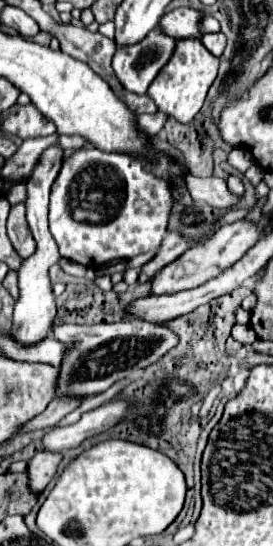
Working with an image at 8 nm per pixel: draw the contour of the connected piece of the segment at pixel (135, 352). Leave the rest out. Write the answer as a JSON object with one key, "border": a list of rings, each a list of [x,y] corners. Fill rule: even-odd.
{"border":[[[120,321],[100,325],[62,325],[54,327],[54,337],[66,345],[64,359],[58,367],[56,397],[92,397],[106,391],[120,379],[134,375],[158,361],[172,349],[178,337],[164,325],[146,321]]]}

